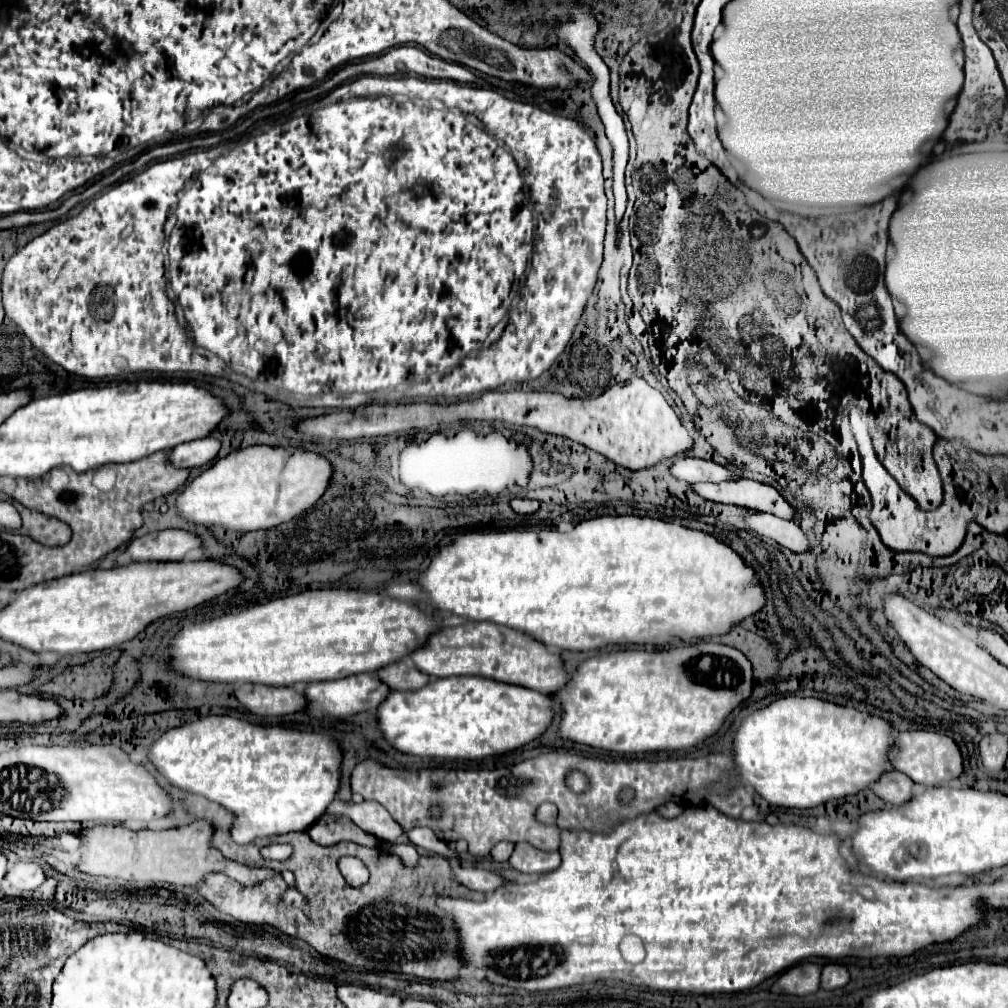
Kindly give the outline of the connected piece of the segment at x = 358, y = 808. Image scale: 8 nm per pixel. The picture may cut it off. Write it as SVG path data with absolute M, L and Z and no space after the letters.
M339 799L333 800L331 806L327 808L329 816L337 818L349 818L355 826L361 830L377 836L379 840L395 842L399 836L403 836L403 828L397 826L397 822L391 818L391 814L377 802L341 802Z

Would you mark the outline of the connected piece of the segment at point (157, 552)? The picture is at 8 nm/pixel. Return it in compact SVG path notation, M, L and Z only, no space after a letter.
M161 530L161 532L151 532L141 538L133 538L129 546L125 548L125 554L133 558L133 562L179 562L187 552L195 550L201 546L201 540L185 530Z

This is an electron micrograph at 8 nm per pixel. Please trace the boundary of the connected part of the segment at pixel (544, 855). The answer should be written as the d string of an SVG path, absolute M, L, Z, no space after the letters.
M521 842L515 846L515 854L507 862L511 868L525 874L545 874L545 872L555 870L561 864L561 856L557 850L545 852L531 844Z

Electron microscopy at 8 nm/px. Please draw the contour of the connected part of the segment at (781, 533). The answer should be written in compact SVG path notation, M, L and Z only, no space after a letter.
M753 512L743 518L745 530L757 534L763 540L773 540L779 546L785 546L793 552L805 552L809 548L809 540L803 536L799 526L791 520L777 518L767 512Z

